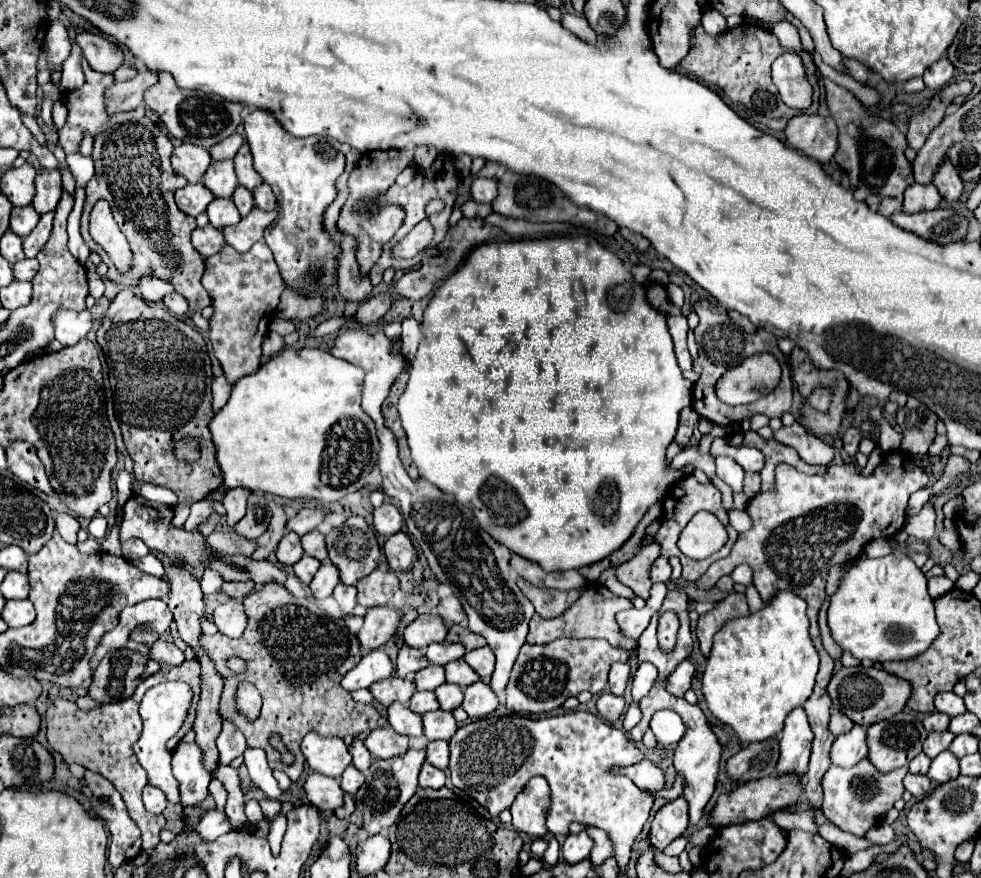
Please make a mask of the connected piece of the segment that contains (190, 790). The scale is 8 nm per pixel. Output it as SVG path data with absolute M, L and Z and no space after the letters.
M180 742L172 752L172 772L180 782L182 806L200 804L208 796L212 775L204 766L204 752L196 742Z

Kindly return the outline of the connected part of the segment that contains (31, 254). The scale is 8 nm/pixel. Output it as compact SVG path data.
M46 212L44 216L40 216L38 226L30 232L30 236L24 238L24 254L26 254L26 258L36 258L36 254L48 242L50 228L52 228L52 218L54 218L54 212Z

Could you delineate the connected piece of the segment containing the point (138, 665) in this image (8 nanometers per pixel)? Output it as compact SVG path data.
M120 648L108 652L92 676L88 696L100 704L128 700L136 686L146 678L146 658L140 652Z

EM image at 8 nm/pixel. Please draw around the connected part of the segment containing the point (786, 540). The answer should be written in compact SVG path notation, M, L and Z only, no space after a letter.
M890 450L886 452L884 460L878 464L878 468L870 474L864 476L860 470L856 470L856 466L852 464L842 464L842 466L828 466L824 474L802 474L796 472L794 468L788 468L786 464L778 464L776 468L776 482L774 488L768 492L760 492L758 496L754 496L748 502L748 516L752 518L752 528L748 532L742 532L736 540L736 544L732 546L732 552L728 558L714 562L706 574L702 574L696 580L696 588L700 590L712 590L714 584L718 582L718 578L730 574L740 562L748 564L754 572L754 586L760 592L762 600L768 602L772 598L772 594L780 588L790 590L794 594L798 594L800 598L804 598L808 602L808 618L810 618L810 638L814 642L814 648L820 654L820 672L816 676L816 686L812 696L808 698L808 702L804 704L804 710L808 714L812 732L814 732L814 742L812 742L812 756L810 756L810 766L808 772L804 776L804 798L806 804L814 810L820 810L822 806L822 786L820 780L826 772L826 768L830 766L830 748L834 742L832 732L828 730L828 718L830 718L830 706L832 700L826 692L826 684L832 678L832 670L834 670L834 660L828 656L828 652L822 648L820 642L820 632L818 632L818 610L822 606L822 602L826 600L826 576L828 576L828 568L834 564L844 564L856 556L862 554L864 546L872 540L872 538L882 538L884 534L888 534L892 528L898 532L904 526L906 520L906 504L912 492L924 488L928 484L928 474L924 468L916 466L912 456L906 456L906 452L898 452L898 450Z

